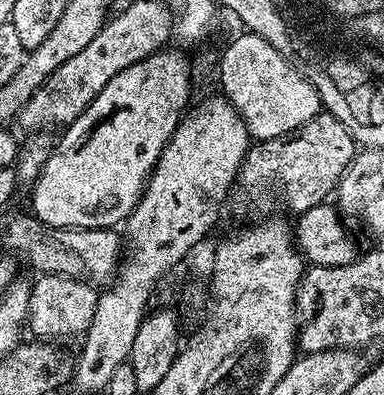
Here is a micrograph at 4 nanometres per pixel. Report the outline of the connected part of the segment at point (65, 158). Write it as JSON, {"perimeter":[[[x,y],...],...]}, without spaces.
{"perimeter":[[[161,49],[153,52],[150,56],[144,57],[143,60],[136,61],[134,65],[128,66],[123,72],[117,73],[116,76],[108,81],[104,89],[100,90],[99,95],[92,100],[88,107],[61,132],[63,135],[56,139],[56,142],[51,146],[48,161],[44,161],[41,171],[38,172],[37,181],[32,184],[32,191],[34,191],[32,214],[35,219],[38,219],[41,223],[47,223],[50,227],[114,229],[136,209],[136,205],[142,196],[142,190],[146,187],[150,174],[154,171],[156,161],[160,157],[160,153],[164,153],[172,133],[182,122],[183,114],[187,110],[186,102],[190,99],[190,63],[180,52],[168,50]]]}

